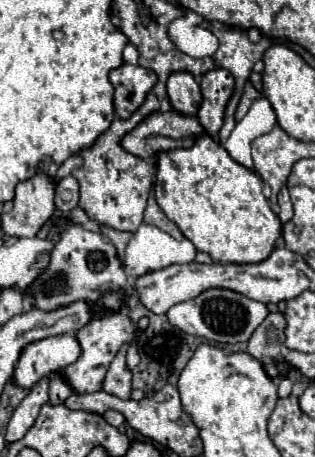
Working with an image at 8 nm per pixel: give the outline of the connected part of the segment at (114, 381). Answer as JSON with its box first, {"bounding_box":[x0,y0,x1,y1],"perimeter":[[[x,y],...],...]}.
{"bounding_box":[104,347,132,399],"perimeter":[[[122,347],[118,351],[118,355],[114,357],[108,375],[104,379],[104,391],[120,397],[120,399],[128,399],[130,391],[132,391],[132,371],[126,365],[126,347]]]}

